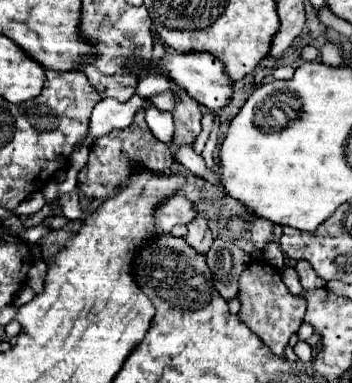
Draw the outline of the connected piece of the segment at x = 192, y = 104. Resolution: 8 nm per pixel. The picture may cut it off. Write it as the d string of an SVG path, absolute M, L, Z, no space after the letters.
M172 85L170 87L176 95L178 95L178 105L174 107L172 115L174 115L174 145L182 147L182 145L194 145L196 137L200 135L200 119L202 119L202 105L192 99L186 91L180 91L180 87Z

